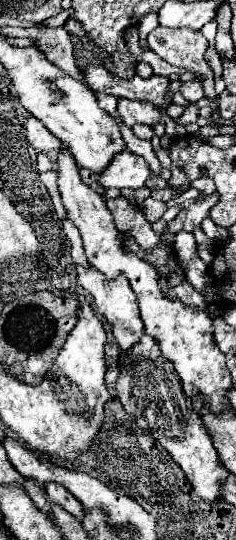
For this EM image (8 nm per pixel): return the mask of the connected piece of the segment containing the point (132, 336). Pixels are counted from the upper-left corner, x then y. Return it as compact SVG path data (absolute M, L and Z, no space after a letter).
M76 266L76 270L78 270L80 286L92 294L98 312L112 324L112 334L114 334L120 350L126 354L144 336L144 324L140 320L136 294L132 292L132 288L128 288L128 280L124 280L122 276L120 276L120 280L104 280L104 276L100 276L100 272L96 272L94 268Z

